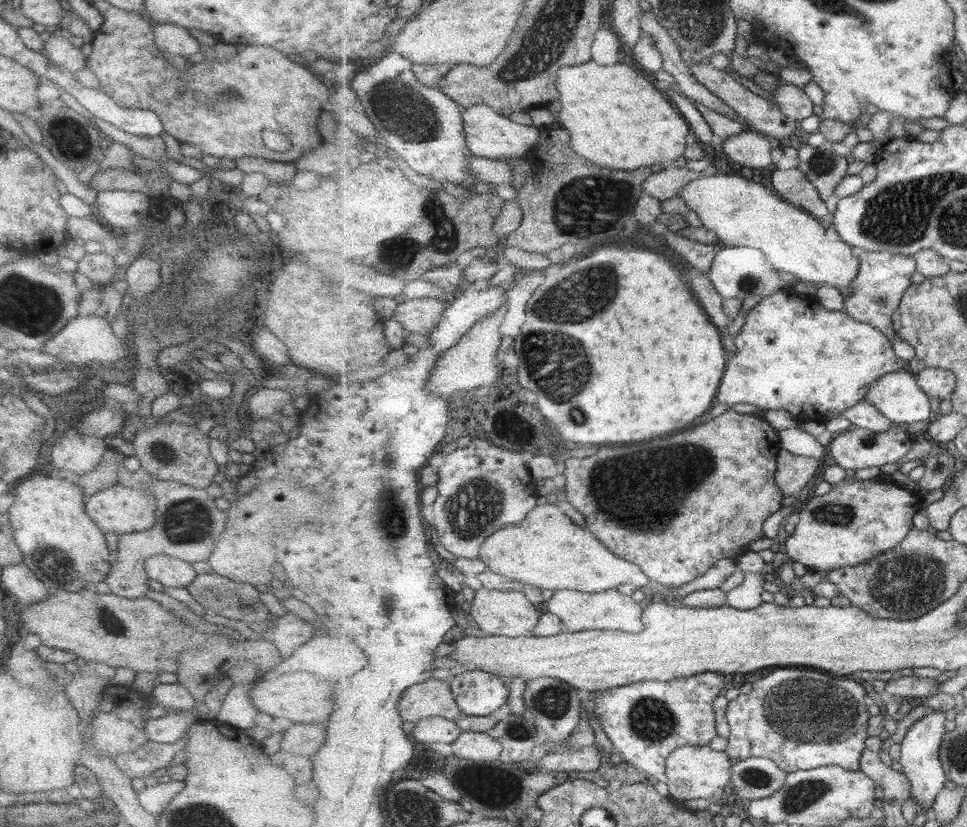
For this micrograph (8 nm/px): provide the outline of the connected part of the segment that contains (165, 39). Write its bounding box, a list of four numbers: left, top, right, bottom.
[153,24,201,59]

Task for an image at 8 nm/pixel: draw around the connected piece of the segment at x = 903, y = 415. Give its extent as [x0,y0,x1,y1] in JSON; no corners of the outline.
[861,369,935,426]

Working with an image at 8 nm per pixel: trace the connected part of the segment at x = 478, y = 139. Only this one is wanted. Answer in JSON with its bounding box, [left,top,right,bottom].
[462,105,541,160]

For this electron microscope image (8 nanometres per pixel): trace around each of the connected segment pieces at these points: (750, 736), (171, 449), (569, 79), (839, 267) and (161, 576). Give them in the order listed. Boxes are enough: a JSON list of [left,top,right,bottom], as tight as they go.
[[725,667,870,775],[129,423,218,489],[556,60,691,170],[681,172,860,286],[144,554,196,588]]

